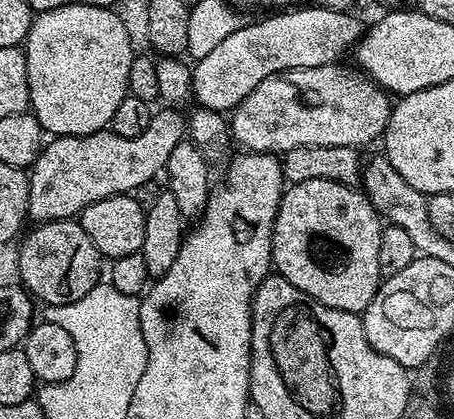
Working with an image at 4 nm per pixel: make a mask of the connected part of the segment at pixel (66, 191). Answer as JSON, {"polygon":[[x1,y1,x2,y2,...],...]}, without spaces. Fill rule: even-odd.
{"polygon":[[162,107,162,110,151,116,148,127,144,127,144,135,124,139,109,131,89,133,83,137,54,137,43,144,42,152,34,160,28,170,30,190,28,191,28,217,31,222,68,221,77,218,92,203,100,199,115,197,121,193,133,194,134,189,146,185,154,176,161,174,168,163,168,155,172,155,172,147,176,147,187,132,186,117,177,108]]}

